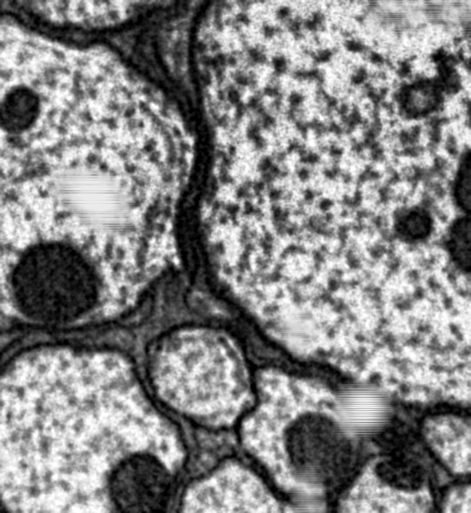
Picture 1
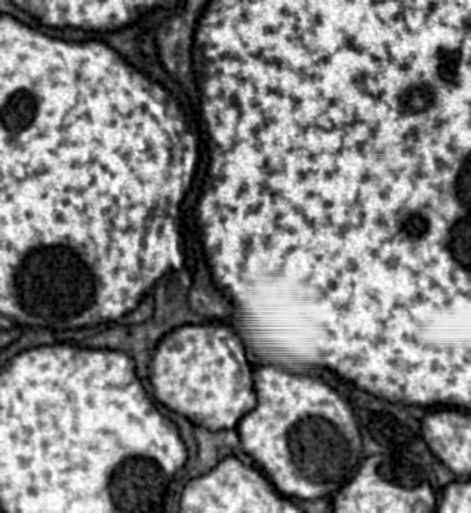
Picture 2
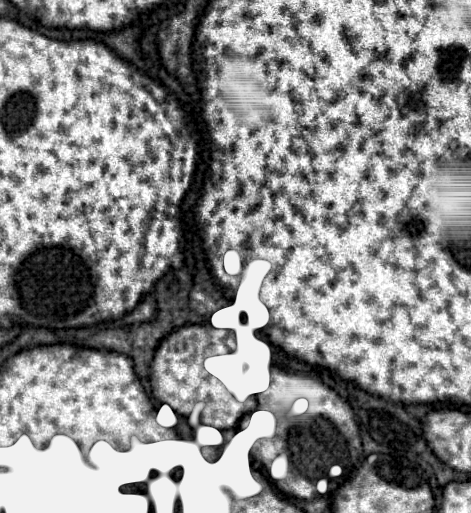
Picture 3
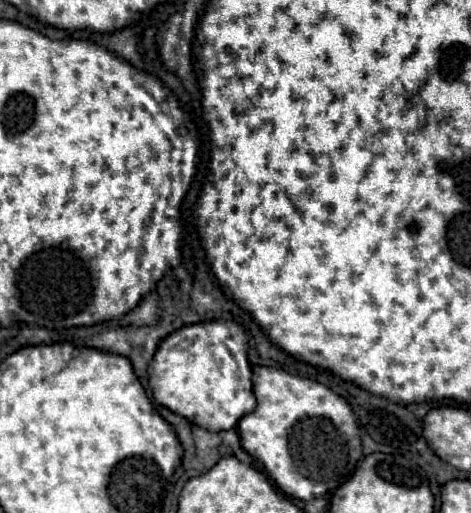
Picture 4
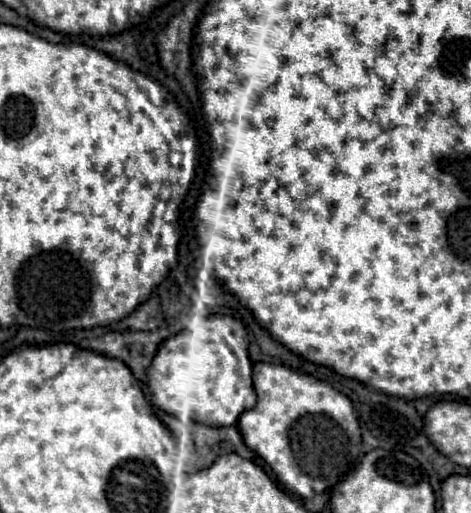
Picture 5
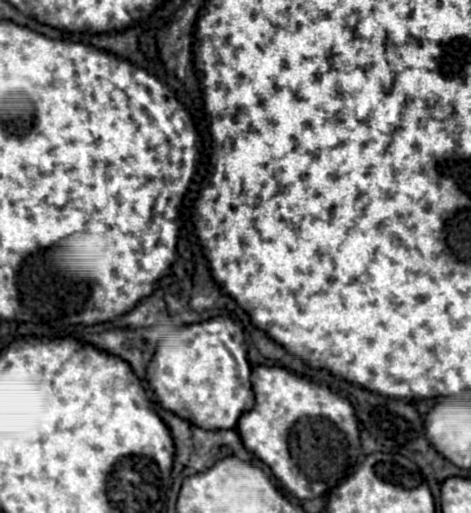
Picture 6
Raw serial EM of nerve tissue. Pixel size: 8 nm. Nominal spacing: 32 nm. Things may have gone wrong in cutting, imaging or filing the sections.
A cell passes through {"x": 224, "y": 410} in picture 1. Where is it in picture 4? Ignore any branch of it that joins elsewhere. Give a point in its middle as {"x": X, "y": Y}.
{"x": 202, "y": 372}

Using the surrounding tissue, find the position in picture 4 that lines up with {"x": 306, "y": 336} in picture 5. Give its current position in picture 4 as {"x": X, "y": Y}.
{"x": 305, "y": 339}

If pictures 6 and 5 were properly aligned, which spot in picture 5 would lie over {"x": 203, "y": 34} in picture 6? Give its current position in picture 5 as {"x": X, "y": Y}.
{"x": 202, "y": 37}

